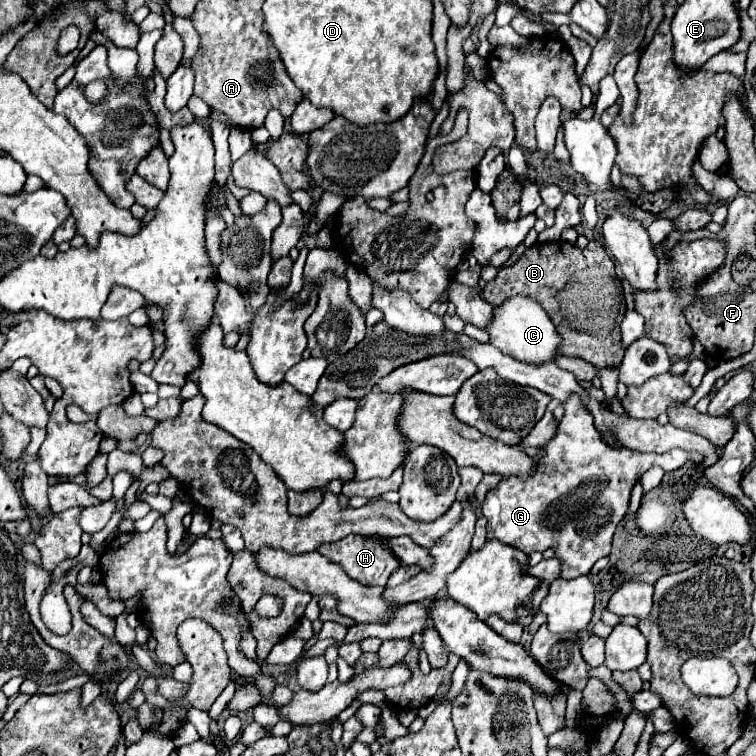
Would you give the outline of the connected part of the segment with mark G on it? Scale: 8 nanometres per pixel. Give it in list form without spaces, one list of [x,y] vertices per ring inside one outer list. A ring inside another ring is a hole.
[[[567,397],[561,405],[565,409],[563,421],[557,435],[545,445],[545,457],[535,457],[535,475],[529,479],[503,477],[499,487],[485,495],[481,511],[489,521],[487,539],[513,545],[527,555],[551,547],[563,561],[561,577],[567,579],[587,575],[597,559],[609,555],[615,527],[627,513],[631,489],[647,469],[663,465],[665,471],[673,471],[689,459],[701,463],[701,457],[689,457],[681,449],[663,455],[611,449],[601,441],[583,401]]]

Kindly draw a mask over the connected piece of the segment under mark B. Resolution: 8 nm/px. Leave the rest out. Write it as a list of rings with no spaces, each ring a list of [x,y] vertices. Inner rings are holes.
[[[563,239],[553,243],[535,243],[533,247],[525,249],[525,253],[509,267],[503,267],[493,281],[489,281],[481,293],[481,297],[491,303],[493,307],[503,305],[503,301],[509,301],[515,295],[531,297],[537,301],[545,313],[551,317],[553,325],[563,337],[563,343],[569,345],[569,357],[579,357],[595,365],[597,369],[603,367],[617,367],[623,359],[625,349],[621,347],[621,331],[619,325],[625,315],[625,301],[621,283],[615,275],[615,265],[611,263],[609,255],[601,247],[601,243],[591,241],[585,249],[579,249],[577,245],[571,245]]]

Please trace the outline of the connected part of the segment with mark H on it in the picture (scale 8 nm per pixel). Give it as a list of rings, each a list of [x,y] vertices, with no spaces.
[[[351,535],[351,537],[345,537],[345,539],[329,543],[329,545],[321,545],[317,551],[321,555],[325,555],[327,559],[335,561],[337,565],[341,565],[343,571],[351,579],[355,579],[355,581],[359,581],[363,585],[387,585],[389,575],[395,569],[401,567],[395,553],[391,553],[391,549],[387,549],[387,543],[383,541],[383,537],[377,537],[377,535],[371,535],[371,537]]]

